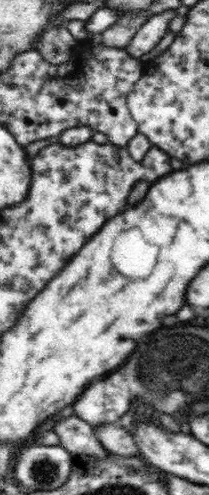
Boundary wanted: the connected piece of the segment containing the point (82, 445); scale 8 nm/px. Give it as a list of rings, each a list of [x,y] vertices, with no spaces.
[[[73,414],[57,418],[51,424],[53,432],[59,436],[60,445],[73,456],[89,455],[99,457],[107,454],[104,446],[97,440],[93,426]]]

